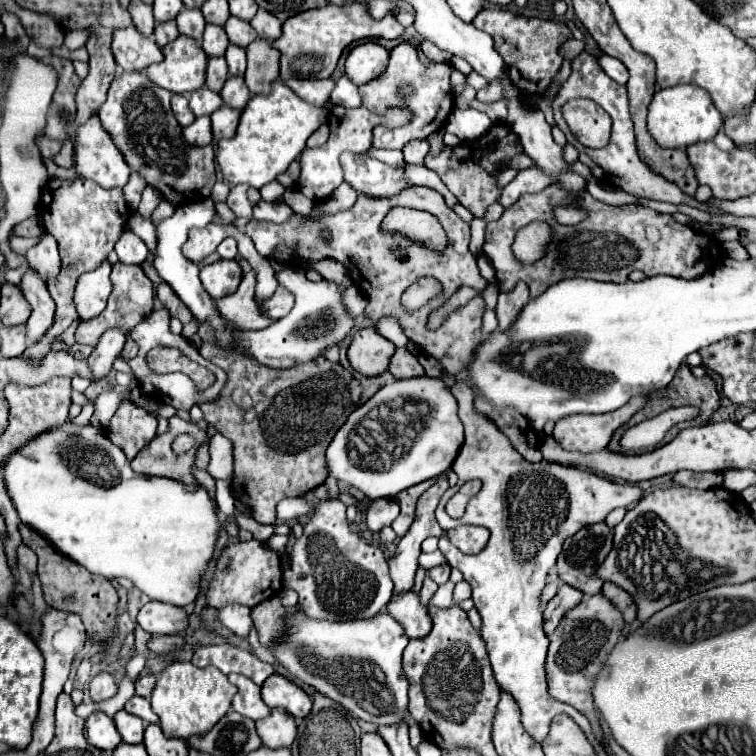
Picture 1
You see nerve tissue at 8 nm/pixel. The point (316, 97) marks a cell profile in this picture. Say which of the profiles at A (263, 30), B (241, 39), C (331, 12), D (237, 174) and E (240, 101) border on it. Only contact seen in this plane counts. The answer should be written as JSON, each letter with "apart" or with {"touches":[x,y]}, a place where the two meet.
{"A":"apart","B":"apart","C":{"touches":[307,78]},"D":{"touches":[300,97]},"E":"apart"}

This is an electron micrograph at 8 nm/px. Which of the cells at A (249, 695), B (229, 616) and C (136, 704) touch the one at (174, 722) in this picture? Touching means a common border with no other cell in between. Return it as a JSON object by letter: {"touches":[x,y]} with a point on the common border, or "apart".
{"A":{"touches":[236,691]},"B":"apart","C":{"touches":[154,711]}}

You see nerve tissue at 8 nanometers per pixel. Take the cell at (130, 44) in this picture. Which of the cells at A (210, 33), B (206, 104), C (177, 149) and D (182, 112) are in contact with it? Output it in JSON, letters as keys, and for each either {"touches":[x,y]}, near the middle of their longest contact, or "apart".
{"A":"apart","B":"apart","C":{"touches":[131,70]},"D":"apart"}

